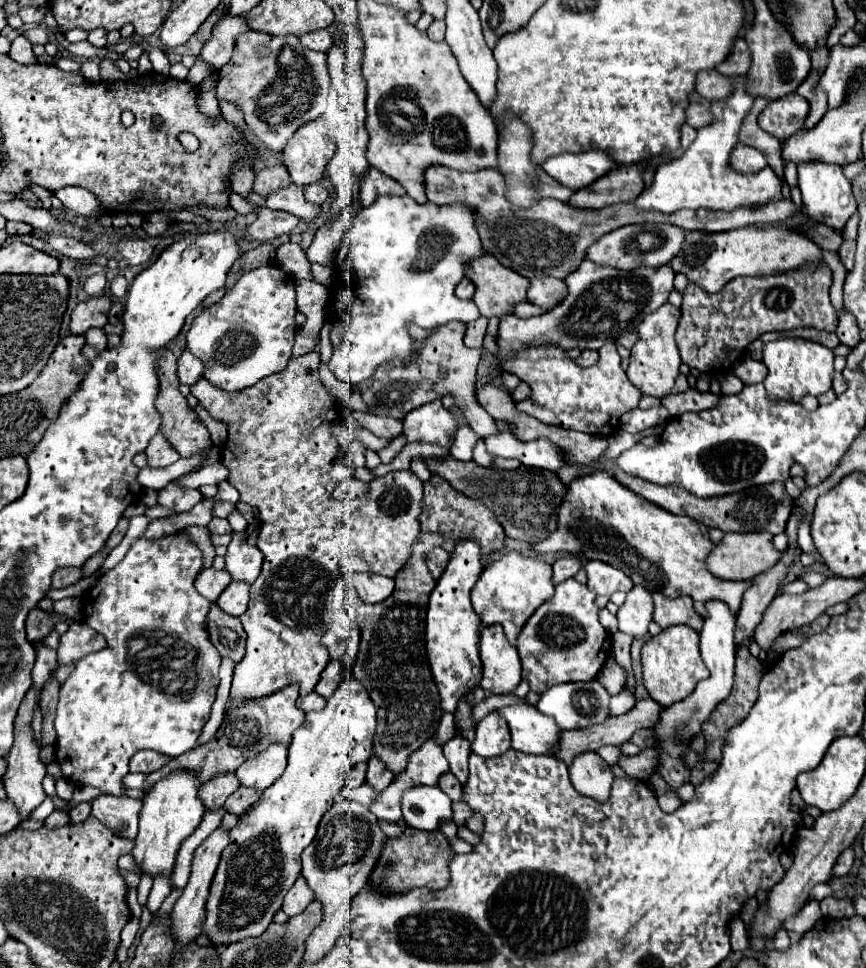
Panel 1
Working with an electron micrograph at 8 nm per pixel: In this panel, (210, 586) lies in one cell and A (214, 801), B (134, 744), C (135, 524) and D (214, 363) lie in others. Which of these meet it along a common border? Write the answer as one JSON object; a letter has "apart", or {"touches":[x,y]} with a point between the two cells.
{"A":"apart","B":{"touches":[197,590]},"C":"apart","D":"apart"}

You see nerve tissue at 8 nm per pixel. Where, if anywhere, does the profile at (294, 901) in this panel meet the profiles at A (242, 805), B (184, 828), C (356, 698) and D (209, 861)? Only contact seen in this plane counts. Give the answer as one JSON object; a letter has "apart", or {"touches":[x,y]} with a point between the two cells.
{"A":"apart","B":"apart","C":{"touches":[288,890]},"D":"apart"}

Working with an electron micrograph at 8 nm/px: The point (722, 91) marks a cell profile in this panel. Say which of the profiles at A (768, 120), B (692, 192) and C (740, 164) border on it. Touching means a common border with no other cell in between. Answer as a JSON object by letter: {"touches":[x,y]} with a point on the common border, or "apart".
{"A":"apart","B":{"touches":[729,92]},"C":"apart"}

